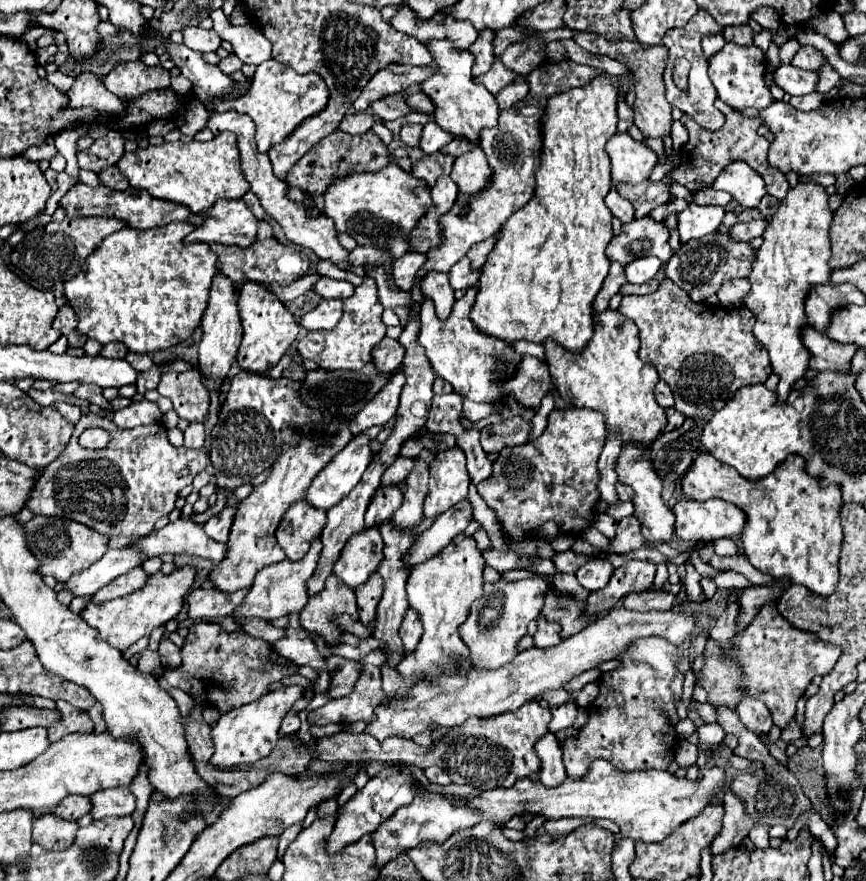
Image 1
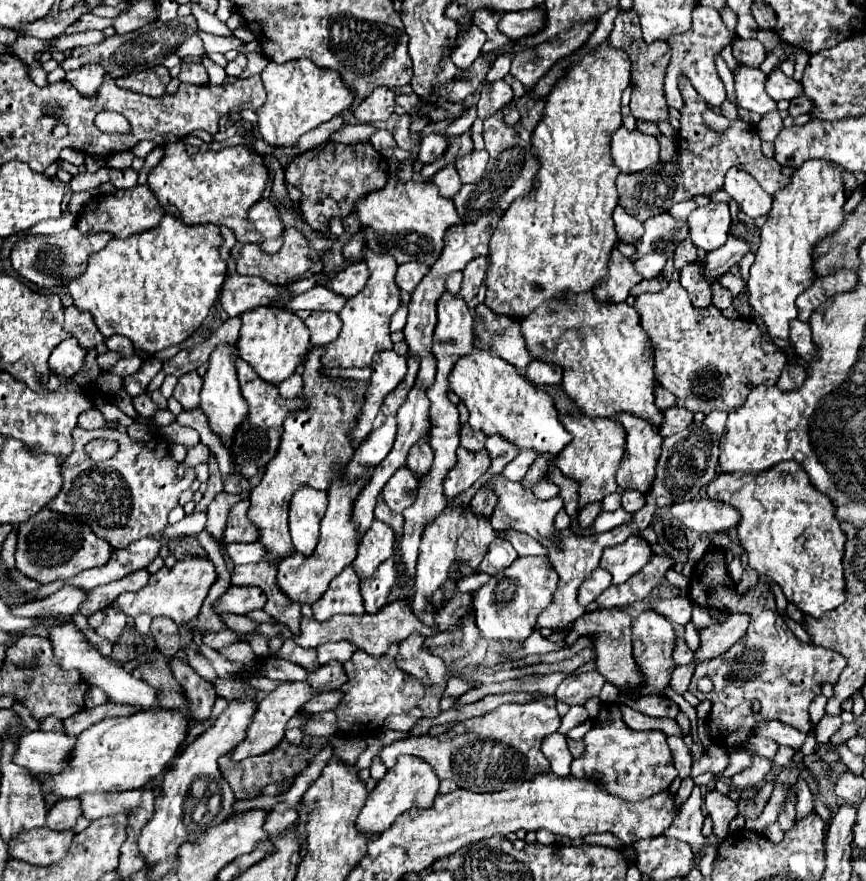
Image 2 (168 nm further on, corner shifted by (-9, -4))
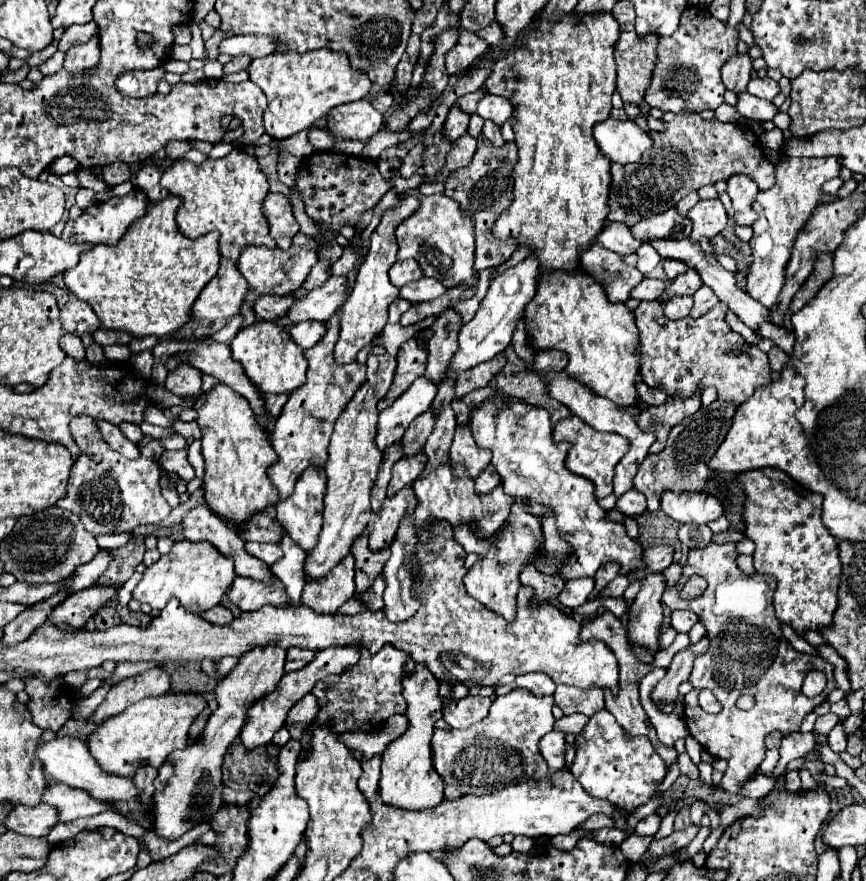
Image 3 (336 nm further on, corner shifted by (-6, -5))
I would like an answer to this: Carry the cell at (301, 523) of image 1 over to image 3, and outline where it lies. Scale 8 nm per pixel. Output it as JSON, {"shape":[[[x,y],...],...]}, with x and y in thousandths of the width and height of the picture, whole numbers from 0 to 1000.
{"shape":[[[366,531],[352,533],[341,549],[341,558],[329,570],[320,572],[320,590],[327,595],[329,604],[341,617],[352,627],[366,617],[366,606],[371,604],[371,579],[373,579],[373,558],[375,558],[375,536]]]}

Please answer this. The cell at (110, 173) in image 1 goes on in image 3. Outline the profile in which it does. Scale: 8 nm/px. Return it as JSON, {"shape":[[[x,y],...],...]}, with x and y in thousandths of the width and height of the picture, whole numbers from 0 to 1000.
{"shape":[[[133,184],[130,188],[121,188],[121,191],[117,191],[117,193],[119,193],[119,204],[121,204],[121,209],[126,209],[126,211],[147,207],[147,204],[151,202],[149,186],[144,186],[144,184]]]}

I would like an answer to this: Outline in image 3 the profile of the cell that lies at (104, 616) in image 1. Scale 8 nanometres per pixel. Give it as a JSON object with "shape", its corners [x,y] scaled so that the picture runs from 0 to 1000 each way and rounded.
{"shape":[[[209,613],[200,617],[193,631],[186,631],[184,638],[167,647],[163,661],[154,670],[154,681],[172,686],[179,692],[188,692],[197,679],[204,679],[216,695],[230,699],[255,683],[255,677],[267,665],[269,656],[271,647],[267,633],[253,629],[244,617]]]}

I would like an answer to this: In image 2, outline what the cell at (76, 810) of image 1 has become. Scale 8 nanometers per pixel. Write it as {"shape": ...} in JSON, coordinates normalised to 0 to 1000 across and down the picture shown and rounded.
{"shape":[[[67,907],[60,918],[53,925],[53,936],[55,941],[65,941],[65,943],[74,943],[74,941],[83,941],[88,930],[92,927],[92,911],[90,907]]]}

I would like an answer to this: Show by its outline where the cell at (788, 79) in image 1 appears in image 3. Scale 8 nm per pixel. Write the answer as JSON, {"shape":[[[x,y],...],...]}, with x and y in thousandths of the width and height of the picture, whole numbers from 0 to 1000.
{"shape":[[[870,89],[870,91],[865,91],[863,102],[870,109],[881,111],[881,114],[893,114],[902,104],[900,95],[895,91],[890,91],[890,89]]]}

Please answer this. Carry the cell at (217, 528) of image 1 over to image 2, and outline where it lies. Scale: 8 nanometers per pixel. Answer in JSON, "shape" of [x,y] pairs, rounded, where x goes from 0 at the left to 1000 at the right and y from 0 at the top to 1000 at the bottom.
{"shape":[[[279,566],[266,578],[263,596],[259,603],[261,616],[291,616],[298,612],[298,600],[286,589],[286,575],[289,575],[289,569]]]}

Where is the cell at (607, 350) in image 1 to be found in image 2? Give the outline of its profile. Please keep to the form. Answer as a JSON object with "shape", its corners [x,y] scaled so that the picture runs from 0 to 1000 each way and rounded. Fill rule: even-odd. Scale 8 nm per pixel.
{"shape":[[[679,330],[679,333],[647,333],[647,335],[642,335],[637,342],[628,342],[621,351],[617,351],[610,360],[605,360],[603,362],[603,371],[600,371],[600,376],[603,376],[603,383],[607,385],[607,392],[610,392],[610,398],[612,398],[612,403],[614,405],[621,405],[621,407],[628,407],[628,410],[637,410],[637,412],[644,412],[644,414],[649,414],[649,419],[651,419],[651,428],[649,428],[649,439],[651,439],[651,444],[656,446],[656,451],[661,451],[661,455],[679,471],[679,473],[711,473],[714,469],[730,469],[730,471],[734,471],[734,473],[739,473],[739,476],[746,476],[746,478],[751,478],[751,480],[764,480],[764,469],[758,464],[758,460],[755,460],[755,437],[758,437],[758,432],[755,432],[755,405],[753,405],[753,392],[751,392],[751,387],[748,387],[748,380],[744,378],[744,373],[739,371],[739,360],[737,360],[737,355],[734,355],[734,351],[732,348],[727,348],[727,346],[723,346],[723,344],[695,344],[695,342],[688,342],[686,337],[684,337],[684,333]],[[656,367],[667,367],[663,373],[656,373]]]}

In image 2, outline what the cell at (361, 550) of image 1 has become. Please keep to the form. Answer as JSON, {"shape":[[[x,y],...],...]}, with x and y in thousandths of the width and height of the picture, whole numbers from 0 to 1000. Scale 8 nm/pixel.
{"shape":[[[432,591],[430,598],[420,605],[413,621],[413,632],[406,639],[413,655],[427,655],[436,641],[455,628],[455,619],[455,600],[441,591]]]}

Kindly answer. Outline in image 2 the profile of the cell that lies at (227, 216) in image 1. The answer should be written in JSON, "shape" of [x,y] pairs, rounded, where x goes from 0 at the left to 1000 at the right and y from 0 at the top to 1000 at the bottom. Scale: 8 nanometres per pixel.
{"shape":[[[300,226],[296,233],[289,235],[289,251],[296,255],[296,262],[305,269],[300,276],[303,285],[319,287],[326,280],[326,267],[328,267],[328,253],[323,249],[323,240],[319,233],[314,233],[309,226]]]}

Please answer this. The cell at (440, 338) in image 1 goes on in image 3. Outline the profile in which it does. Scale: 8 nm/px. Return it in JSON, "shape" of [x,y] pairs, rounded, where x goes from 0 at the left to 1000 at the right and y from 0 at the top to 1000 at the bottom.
{"shape":[[[572,445],[544,465],[542,479],[551,506],[565,509],[569,513],[567,527],[579,540],[583,561],[592,563],[595,568],[609,565],[609,577],[618,586],[632,581],[632,577],[639,577],[645,608],[659,615],[662,633],[657,633],[657,640],[650,640],[648,647],[634,642],[629,652],[645,649],[652,658],[659,658],[687,654],[696,638],[712,638],[717,642],[717,652],[742,642],[740,617],[722,606],[719,595],[699,588],[699,579],[685,563],[685,547],[664,540],[652,531],[657,504],[639,499],[636,472],[629,463]]]}

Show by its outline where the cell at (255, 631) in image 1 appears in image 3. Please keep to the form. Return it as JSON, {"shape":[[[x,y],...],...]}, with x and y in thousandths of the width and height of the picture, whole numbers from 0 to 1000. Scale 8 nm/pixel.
{"shape":[[[251,686],[251,688],[246,688],[244,692],[239,692],[237,697],[232,697],[232,701],[237,701],[239,706],[246,706],[246,708],[255,708],[255,711],[269,706],[269,697],[267,697],[267,692],[258,690],[255,686]]]}

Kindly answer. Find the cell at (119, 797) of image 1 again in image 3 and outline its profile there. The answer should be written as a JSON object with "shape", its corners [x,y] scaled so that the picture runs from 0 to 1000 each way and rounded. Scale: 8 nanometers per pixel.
{"shape":[[[75,890],[57,892],[47,910],[66,915],[66,919],[70,919],[70,933],[80,933],[87,928],[103,928],[128,919],[126,910],[107,906],[100,897],[75,892]]]}

